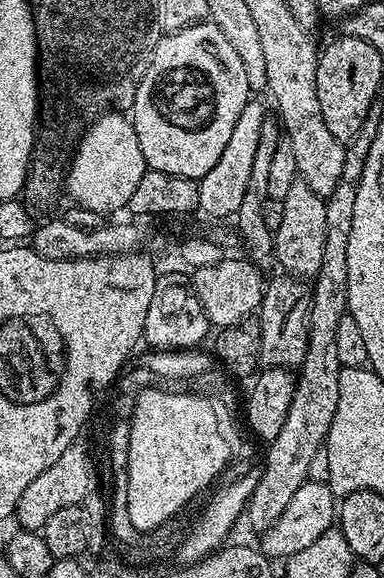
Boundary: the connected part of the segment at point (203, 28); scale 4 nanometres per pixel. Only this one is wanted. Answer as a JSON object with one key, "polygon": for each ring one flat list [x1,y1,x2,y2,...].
{"polygon":[[205,19,198,25,161,38,155,42,144,77,134,95,130,120,138,135,138,147,142,147,147,168,199,181,210,167,214,167,214,163,218,163,230,134,234,132,234,123,238,123,238,115,242,115,242,107,246,107,250,99,250,86,242,59,238,59,238,51,234,51,226,35,222,35,211,20]]}

